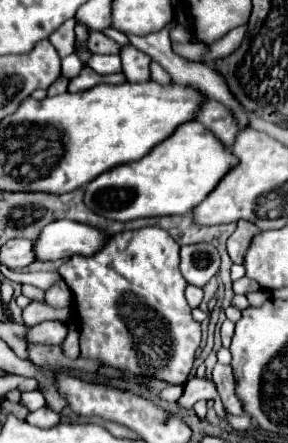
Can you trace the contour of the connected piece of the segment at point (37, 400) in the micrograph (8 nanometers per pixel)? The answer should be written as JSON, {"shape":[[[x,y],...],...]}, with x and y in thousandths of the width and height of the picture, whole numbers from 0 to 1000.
{"shape":[[[104,883],[104,887],[76,887],[76,914],[90,914],[104,928],[125,928],[160,914],[160,901],[139,883]]]}

